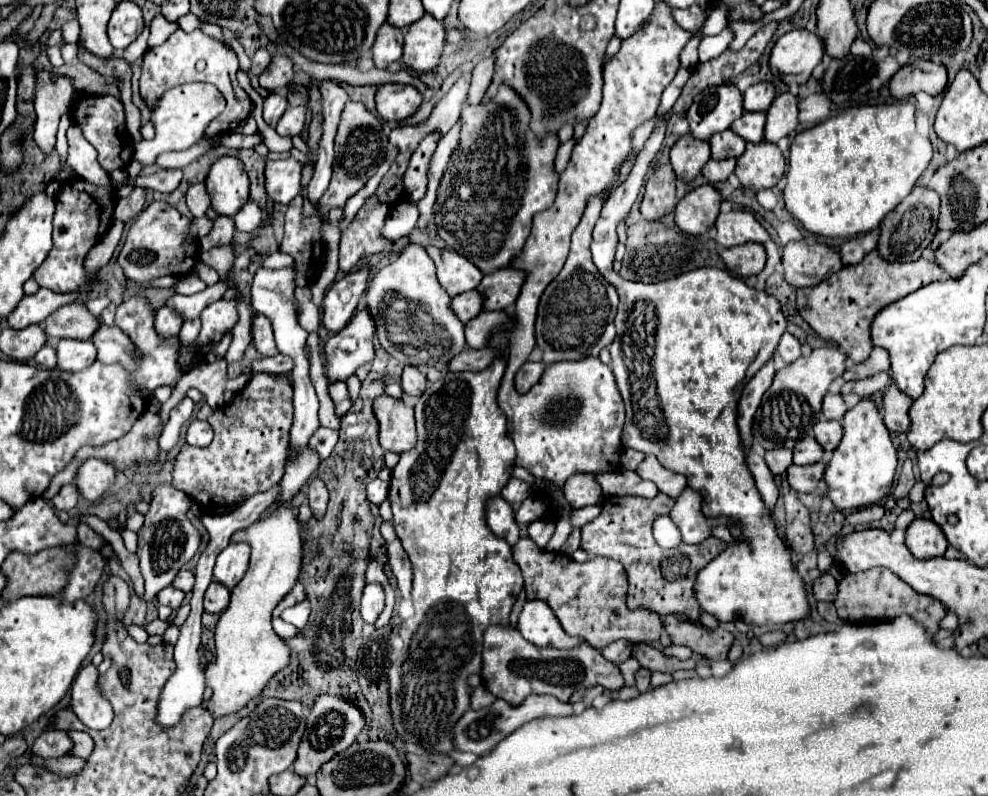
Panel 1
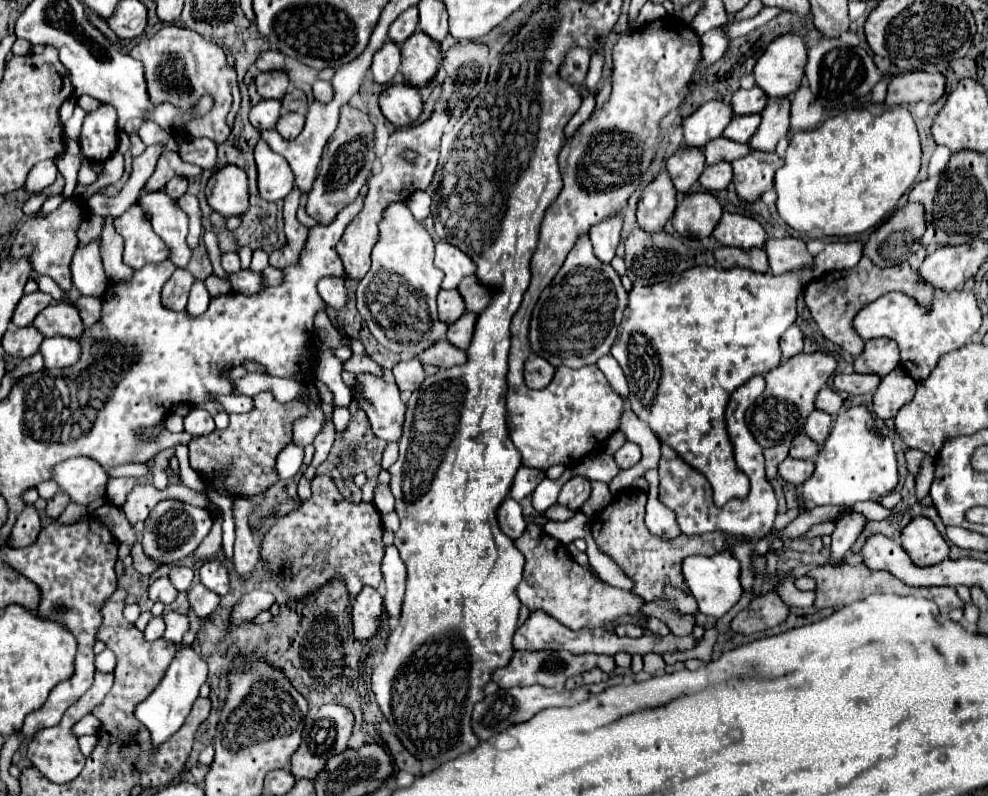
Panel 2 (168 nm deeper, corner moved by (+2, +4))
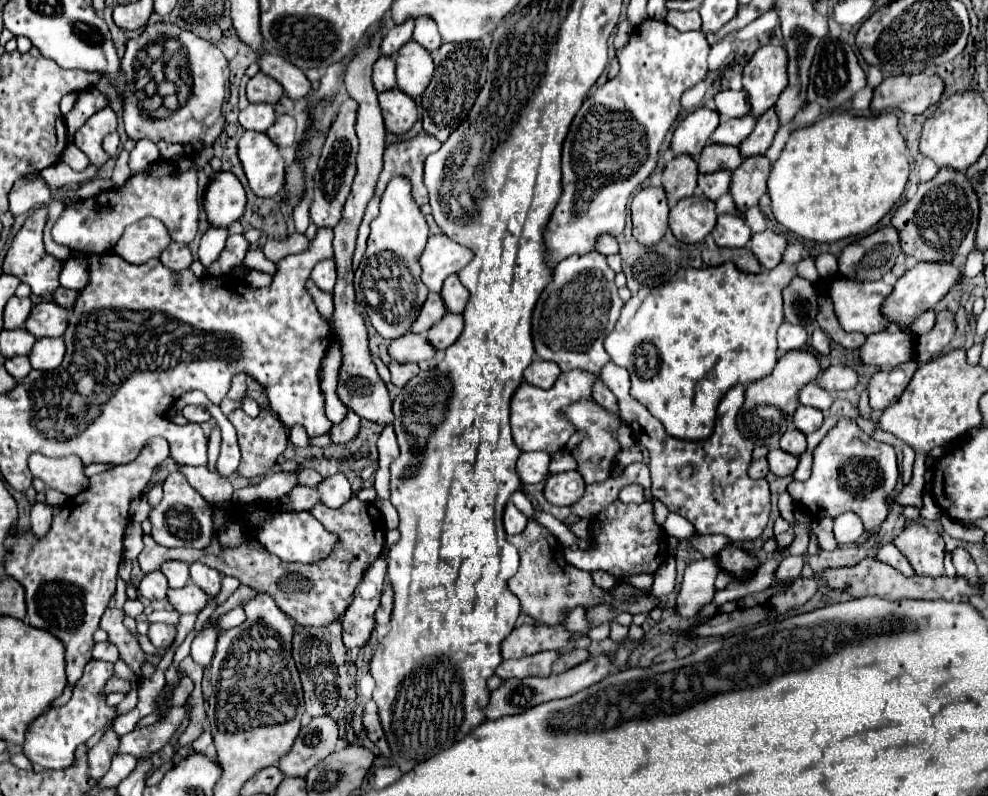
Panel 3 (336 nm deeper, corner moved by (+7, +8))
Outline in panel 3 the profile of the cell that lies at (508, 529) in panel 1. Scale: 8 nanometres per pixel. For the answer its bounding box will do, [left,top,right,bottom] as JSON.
[503,502,527,534]

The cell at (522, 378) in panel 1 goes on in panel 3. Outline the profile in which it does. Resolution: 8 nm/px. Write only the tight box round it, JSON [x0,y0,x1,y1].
[523,358,561,388]

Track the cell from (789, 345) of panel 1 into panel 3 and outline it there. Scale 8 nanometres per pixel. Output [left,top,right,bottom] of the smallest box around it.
[777,322,807,352]

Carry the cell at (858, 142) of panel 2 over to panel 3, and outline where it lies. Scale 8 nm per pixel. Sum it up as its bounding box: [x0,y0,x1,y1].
[767,112,909,242]

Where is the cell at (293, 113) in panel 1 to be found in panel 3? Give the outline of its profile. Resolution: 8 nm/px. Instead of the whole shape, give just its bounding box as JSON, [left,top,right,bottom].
[267,114,297,146]

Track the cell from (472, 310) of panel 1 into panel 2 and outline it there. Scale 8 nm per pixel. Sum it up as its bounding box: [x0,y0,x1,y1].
[438,290,464,324]

